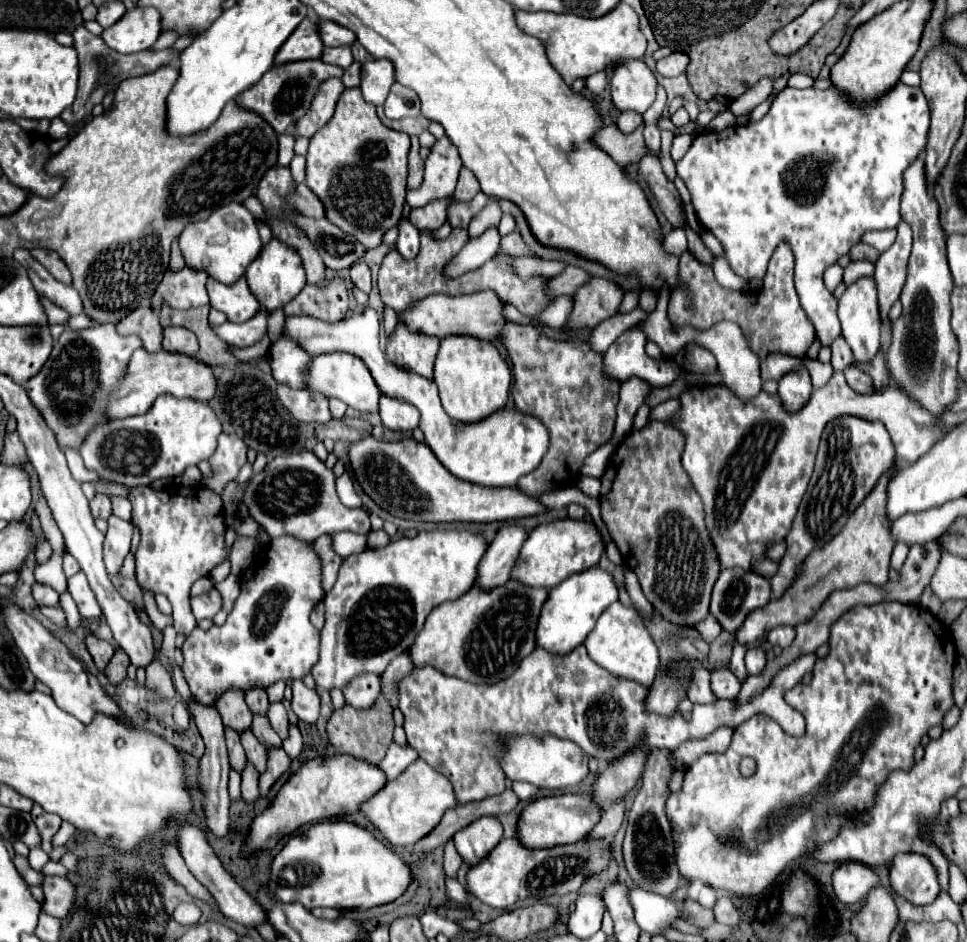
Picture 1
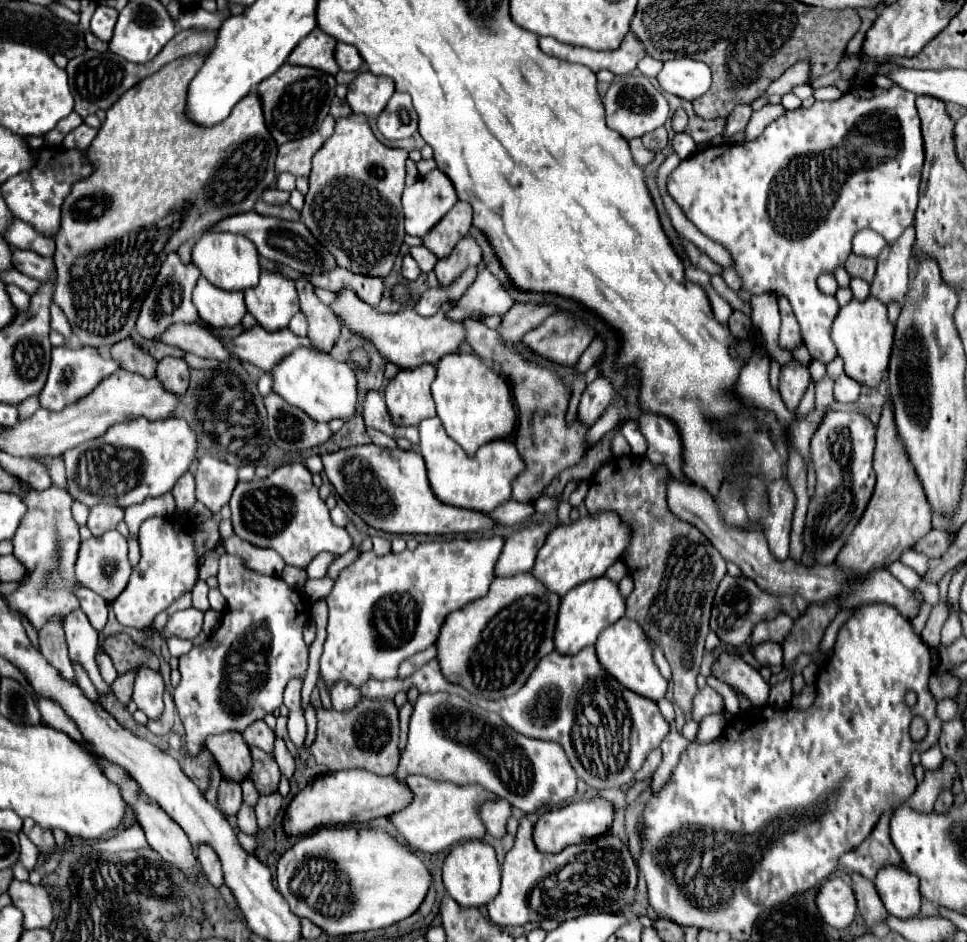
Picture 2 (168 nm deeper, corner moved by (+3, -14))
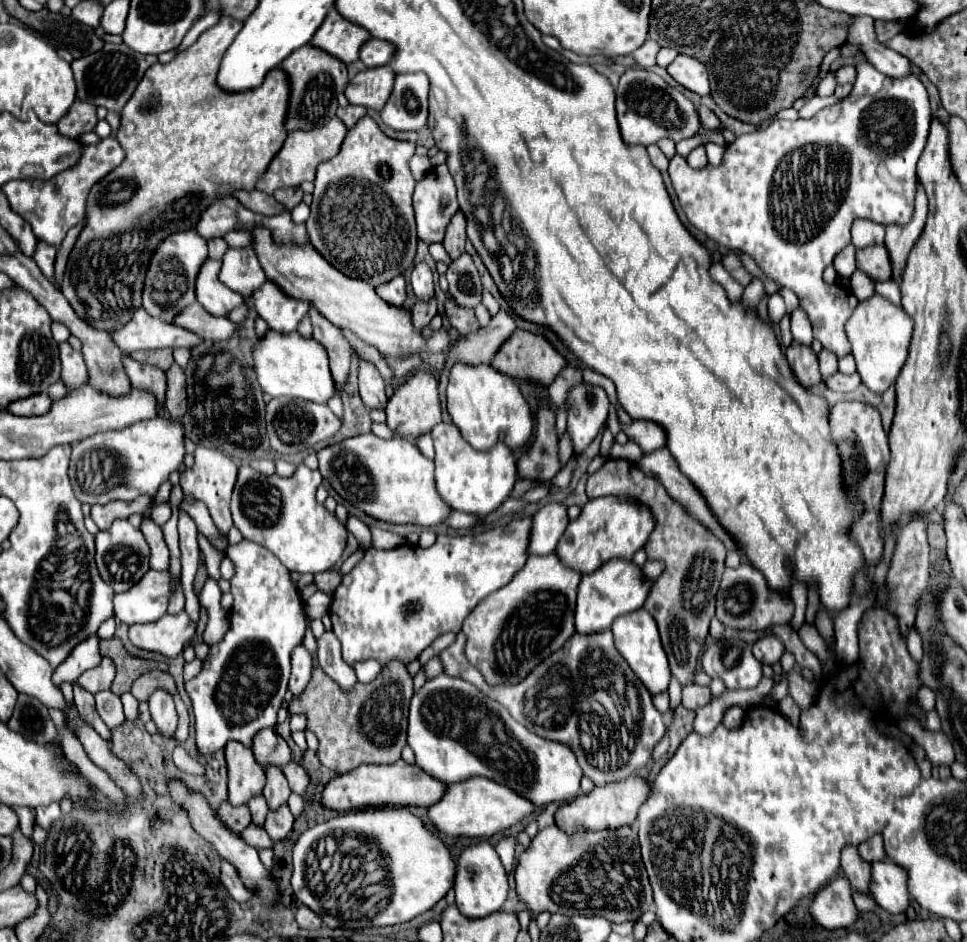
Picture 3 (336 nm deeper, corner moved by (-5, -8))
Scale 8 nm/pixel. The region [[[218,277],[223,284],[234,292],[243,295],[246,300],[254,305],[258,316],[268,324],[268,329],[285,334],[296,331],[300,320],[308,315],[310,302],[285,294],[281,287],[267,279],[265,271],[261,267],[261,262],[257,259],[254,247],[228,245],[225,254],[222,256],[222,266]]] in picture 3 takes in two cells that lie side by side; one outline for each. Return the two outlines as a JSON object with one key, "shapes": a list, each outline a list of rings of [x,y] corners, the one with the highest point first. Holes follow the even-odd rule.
{"shapes":[[[[228,245],[222,256],[219,279],[234,292],[249,301],[253,291],[265,284],[267,276],[257,259],[254,247],[234,247]]],[[[272,280],[265,281],[263,286],[253,291],[249,302],[268,324],[268,329],[285,334],[297,330],[310,308],[310,302],[285,294]]]]}

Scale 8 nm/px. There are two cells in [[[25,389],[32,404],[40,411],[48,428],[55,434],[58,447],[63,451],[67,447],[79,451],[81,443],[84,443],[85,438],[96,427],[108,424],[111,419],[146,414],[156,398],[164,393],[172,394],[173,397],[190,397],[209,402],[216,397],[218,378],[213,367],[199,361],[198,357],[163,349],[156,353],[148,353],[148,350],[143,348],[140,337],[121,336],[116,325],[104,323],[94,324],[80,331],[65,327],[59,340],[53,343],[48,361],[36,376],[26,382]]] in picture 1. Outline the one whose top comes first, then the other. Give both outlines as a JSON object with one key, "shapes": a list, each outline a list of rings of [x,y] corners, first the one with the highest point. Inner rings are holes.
{"shapes":[[[[113,323],[94,324],[80,331],[65,327],[59,340],[53,343],[50,357],[44,363],[44,367],[41,367],[40,372],[36,376],[32,376],[25,384],[28,397],[31,398],[36,410],[40,411],[48,428],[55,434],[60,449],[64,451],[65,448],[72,447],[79,451],[81,443],[84,443],[85,438],[92,430],[111,421],[107,415],[109,399],[119,390],[120,383],[124,381],[132,354],[142,347],[143,343],[140,337],[121,336]]],[[[139,348],[132,354],[127,366],[124,381],[119,390],[112,394],[107,406],[107,415],[116,420],[146,414],[159,395],[172,394],[173,397],[190,397],[201,402],[209,402],[216,397],[218,378],[213,367],[199,361],[198,357],[161,349],[156,353],[148,353]]]]}

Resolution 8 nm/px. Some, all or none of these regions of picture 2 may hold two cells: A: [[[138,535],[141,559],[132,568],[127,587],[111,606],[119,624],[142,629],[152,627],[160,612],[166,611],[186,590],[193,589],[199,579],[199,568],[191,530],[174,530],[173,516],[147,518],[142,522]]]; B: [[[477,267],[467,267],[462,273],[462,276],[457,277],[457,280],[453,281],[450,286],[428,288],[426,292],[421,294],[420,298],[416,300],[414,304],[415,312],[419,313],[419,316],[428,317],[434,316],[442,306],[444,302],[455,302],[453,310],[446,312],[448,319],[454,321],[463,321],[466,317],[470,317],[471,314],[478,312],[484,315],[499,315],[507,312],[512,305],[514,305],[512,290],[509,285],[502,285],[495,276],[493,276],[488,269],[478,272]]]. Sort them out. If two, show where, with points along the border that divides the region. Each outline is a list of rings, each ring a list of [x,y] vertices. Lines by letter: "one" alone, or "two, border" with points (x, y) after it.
A: one
B: two, border (478, 272), (467, 288), (456, 303)

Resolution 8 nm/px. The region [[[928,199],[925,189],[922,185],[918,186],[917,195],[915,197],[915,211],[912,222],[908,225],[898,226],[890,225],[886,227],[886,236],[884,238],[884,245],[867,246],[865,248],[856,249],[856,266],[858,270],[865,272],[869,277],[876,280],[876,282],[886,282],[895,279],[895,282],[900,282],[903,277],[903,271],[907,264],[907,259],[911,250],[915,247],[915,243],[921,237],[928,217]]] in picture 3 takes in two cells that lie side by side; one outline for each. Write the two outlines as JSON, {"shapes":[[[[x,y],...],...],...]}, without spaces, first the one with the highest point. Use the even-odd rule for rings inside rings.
{"shapes":[[[[919,185],[915,197],[915,211],[912,222],[902,227],[898,225],[886,227],[884,246],[889,253],[889,259],[891,259],[892,279],[895,279],[897,283],[903,277],[903,271],[905,271],[911,250],[915,247],[915,243],[925,229],[928,212],[927,195],[922,185]]],[[[884,245],[856,249],[856,266],[876,282],[892,279],[891,259]]]]}

